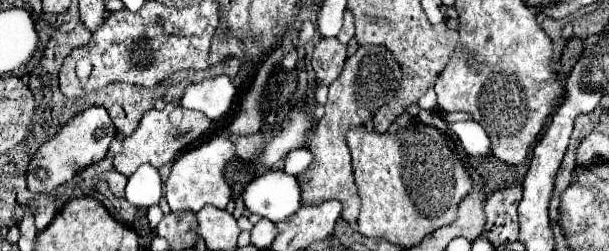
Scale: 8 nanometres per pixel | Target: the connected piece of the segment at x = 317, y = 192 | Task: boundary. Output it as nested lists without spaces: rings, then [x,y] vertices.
[[[363,45],[345,61],[341,75],[329,85],[329,99],[325,103],[325,115],[319,119],[311,141],[309,151],[313,153],[313,163],[297,177],[301,185],[301,201],[307,205],[323,203],[327,199],[339,199],[343,203],[341,217],[355,221],[359,215],[359,193],[353,177],[351,151],[345,143],[345,133],[357,125],[365,125],[373,113],[385,105],[397,91],[401,79],[401,67],[393,55],[379,45]]]

